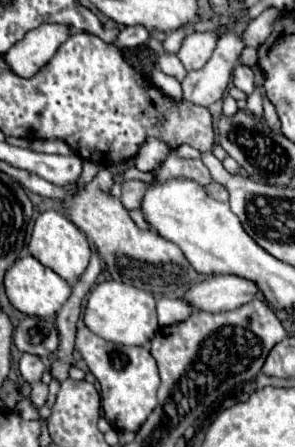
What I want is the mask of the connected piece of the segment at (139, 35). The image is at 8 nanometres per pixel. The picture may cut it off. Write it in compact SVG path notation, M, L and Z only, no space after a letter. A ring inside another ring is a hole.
M124 26L120 30L120 36L114 42L114 46L118 46L118 48L124 48L124 46L134 48L134 46L144 44L148 38L150 38L150 30L146 30L146 26Z

